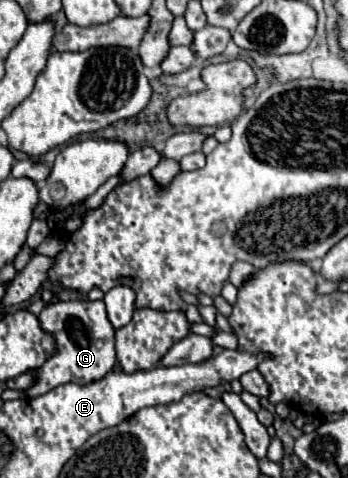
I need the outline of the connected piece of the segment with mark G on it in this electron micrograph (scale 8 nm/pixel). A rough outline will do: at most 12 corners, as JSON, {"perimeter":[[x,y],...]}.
{"perimeter":[[67,300],[39,314],[57,354],[29,396],[89,384],[117,362],[103,300]]}

